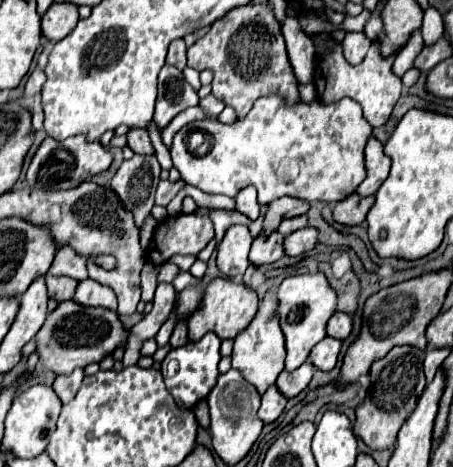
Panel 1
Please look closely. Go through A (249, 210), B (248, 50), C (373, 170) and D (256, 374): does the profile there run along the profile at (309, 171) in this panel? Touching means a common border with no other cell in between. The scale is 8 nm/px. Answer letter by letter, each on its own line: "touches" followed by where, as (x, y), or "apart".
A: touches (255, 190)
B: touches (267, 95)
C: touches (364, 164)
D: apart

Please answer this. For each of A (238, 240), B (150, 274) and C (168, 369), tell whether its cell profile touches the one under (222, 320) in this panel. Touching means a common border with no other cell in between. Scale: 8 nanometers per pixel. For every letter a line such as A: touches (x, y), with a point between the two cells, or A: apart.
A: touches (231, 277)
B: apart
C: touches (207, 333)

